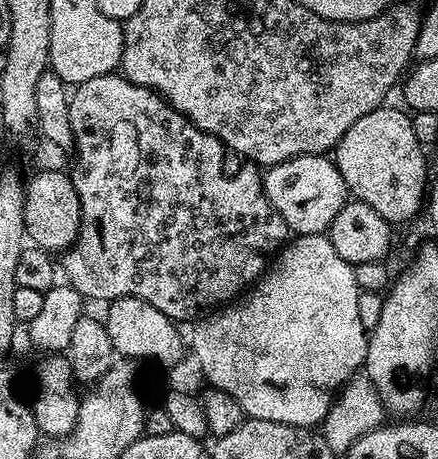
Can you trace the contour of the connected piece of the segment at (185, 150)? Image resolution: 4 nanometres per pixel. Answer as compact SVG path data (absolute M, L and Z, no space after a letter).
M117 72L95 76L95 80L76 83L75 89L69 95L69 119L75 139L78 168L101 170L101 178L78 177L76 179L77 195L81 201L81 230L72 246L64 251L62 258L65 259L60 259L59 262L64 277L65 274L69 277L66 278L68 285L81 294L82 299L94 298L102 304L114 302L117 298L147 300L147 304L159 308L159 312L163 312L174 322L184 324L188 318L196 319L202 312L220 308L234 301L242 292L248 291L253 283L265 273L274 255L286 245L291 231L289 225L283 220L283 216L279 216L279 212L275 212L275 208L267 200L262 171L256 165L245 164L234 174L226 174L227 151L222 142L213 134L203 132L195 124L187 121L181 111L174 110L168 105L156 90L143 88Z

